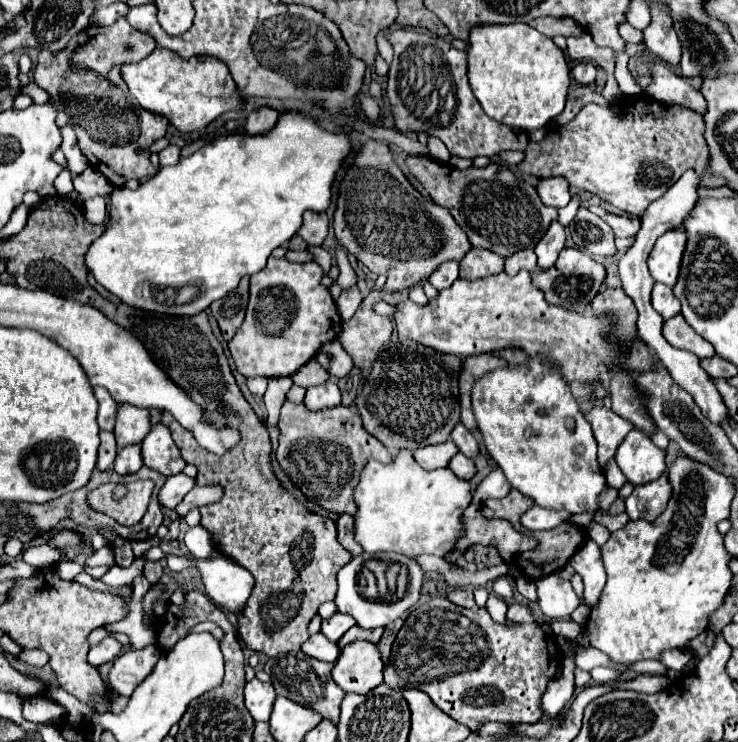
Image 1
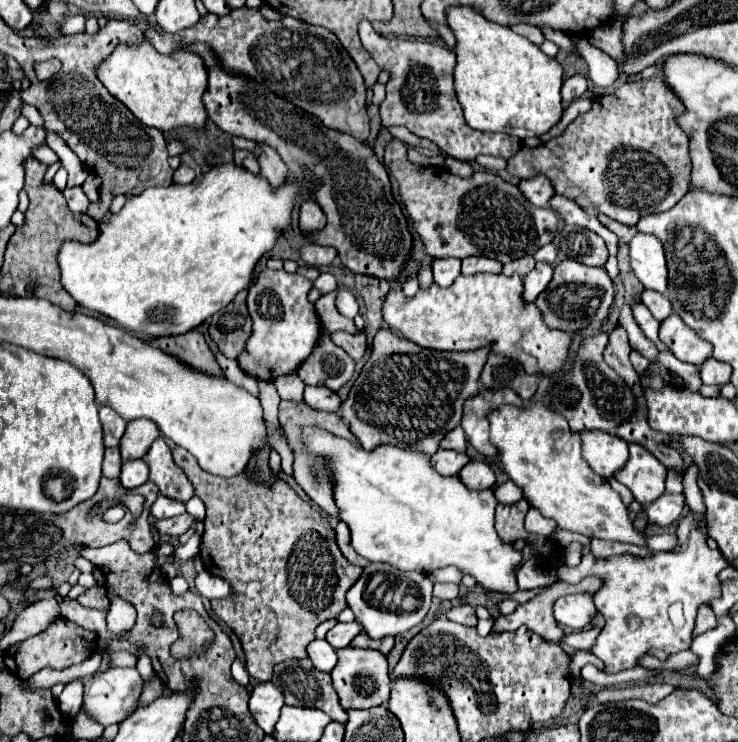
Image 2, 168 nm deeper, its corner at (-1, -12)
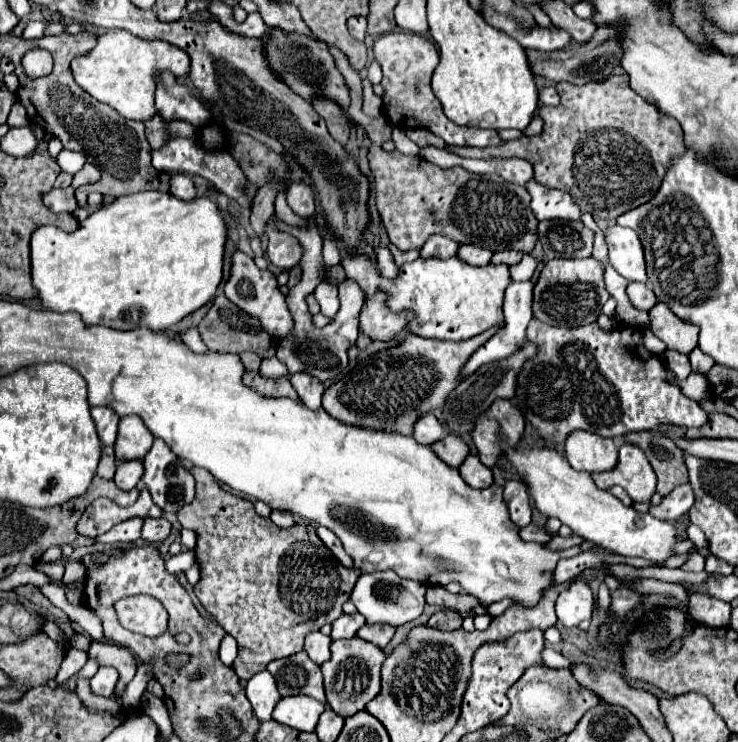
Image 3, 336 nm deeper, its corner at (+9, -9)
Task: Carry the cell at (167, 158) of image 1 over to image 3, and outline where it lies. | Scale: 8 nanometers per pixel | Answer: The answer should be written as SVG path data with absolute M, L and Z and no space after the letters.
M172 175L170 193L174 197L178 197L180 201L192 201L192 199L196 199L196 189L194 189L192 181L186 175Z

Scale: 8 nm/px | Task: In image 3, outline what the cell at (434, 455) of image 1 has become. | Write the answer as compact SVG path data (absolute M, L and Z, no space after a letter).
M444 435L440 441L430 445L430 449L450 467L460 467L470 453L468 443L456 435Z

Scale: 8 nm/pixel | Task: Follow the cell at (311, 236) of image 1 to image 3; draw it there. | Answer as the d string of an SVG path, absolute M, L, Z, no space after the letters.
M294 181L288 191L288 205L298 217L310 217L316 211L316 193L312 185L304 181Z

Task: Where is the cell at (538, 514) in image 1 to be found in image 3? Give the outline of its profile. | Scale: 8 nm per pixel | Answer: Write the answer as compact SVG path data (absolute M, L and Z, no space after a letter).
M508 481L504 487L504 501L510 511L510 519L518 527L526 527L532 521L532 505L528 497L528 489L524 483Z

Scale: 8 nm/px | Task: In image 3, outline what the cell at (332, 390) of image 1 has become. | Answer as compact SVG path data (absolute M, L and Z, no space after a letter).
M294 373L294 375L290 375L290 383L306 407L320 409L324 385L316 377L312 377L308 373Z

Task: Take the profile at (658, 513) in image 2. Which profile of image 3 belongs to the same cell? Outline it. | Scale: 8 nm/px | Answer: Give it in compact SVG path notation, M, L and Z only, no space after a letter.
M684 483L684 485L678 485L668 497L664 497L658 507L650 507L650 513L664 521L676 521L682 515L686 515L692 505L694 505L692 485Z

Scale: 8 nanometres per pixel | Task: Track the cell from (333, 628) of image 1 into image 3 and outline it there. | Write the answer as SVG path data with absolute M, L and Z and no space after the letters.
M360 613L342 615L332 623L330 637L340 639L340 641L332 641L332 645L330 645L332 657L322 665L322 673L324 673L326 703L340 717L352 717L354 713L362 711L368 705L368 701L372 701L372 697L376 697L376 693L380 691L380 667L382 667L386 655L382 653L380 647L376 647L360 637L354 637L356 631L364 623L366 623L366 619Z

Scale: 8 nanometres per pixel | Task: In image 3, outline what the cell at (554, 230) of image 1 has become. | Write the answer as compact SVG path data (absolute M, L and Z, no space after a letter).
M512 281L506 289L506 297L504 297L504 327L500 329L500 333L496 333L488 343L484 343L468 361L466 365L462 367L460 375L462 377L468 377L472 375L478 367L482 365L488 365L488 363L494 363L494 361L500 361L500 359L506 359L510 355L514 355L524 343L526 343L526 327L532 319L532 283L530 281Z

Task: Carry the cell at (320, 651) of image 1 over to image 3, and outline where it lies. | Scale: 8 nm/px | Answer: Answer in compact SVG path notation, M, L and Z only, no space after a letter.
M312 631L308 633L306 637L306 643L304 643L304 651L310 655L312 661L316 661L318 665L326 663L328 657L330 657L330 637L322 635L320 631Z

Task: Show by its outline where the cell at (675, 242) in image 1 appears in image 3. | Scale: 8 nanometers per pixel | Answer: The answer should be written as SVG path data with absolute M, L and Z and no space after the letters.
M612 225L604 229L604 239L608 245L610 265L628 281L646 283L644 251L638 235L632 229Z

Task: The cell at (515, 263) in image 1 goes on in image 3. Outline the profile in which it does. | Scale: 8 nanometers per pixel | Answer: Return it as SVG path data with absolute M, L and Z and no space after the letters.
M506 249L506 251L494 253L494 255L492 255L492 263L506 263L506 265L516 265L516 263L522 259L522 255L524 255L524 253L520 253L520 251Z

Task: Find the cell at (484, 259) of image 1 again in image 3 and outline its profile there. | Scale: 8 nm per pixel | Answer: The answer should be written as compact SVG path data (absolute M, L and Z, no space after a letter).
M466 243L466 245L460 245L460 249L458 249L458 257L460 257L462 261L470 263L470 265L480 267L480 265L490 263L492 251L484 249L484 247L476 247L476 245L468 245L468 243Z

